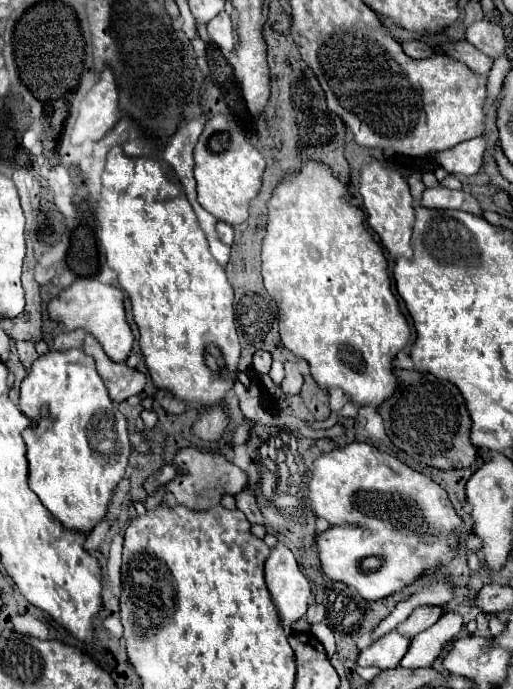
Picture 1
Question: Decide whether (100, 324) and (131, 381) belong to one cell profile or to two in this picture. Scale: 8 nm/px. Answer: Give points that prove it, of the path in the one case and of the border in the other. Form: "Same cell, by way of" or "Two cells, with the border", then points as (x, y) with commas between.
Two cells, with the border (87, 334), (91, 334), (91, 336), (98, 340), (98, 343), (102, 345), (106, 355), (112, 361), (116, 363), (126, 362)

